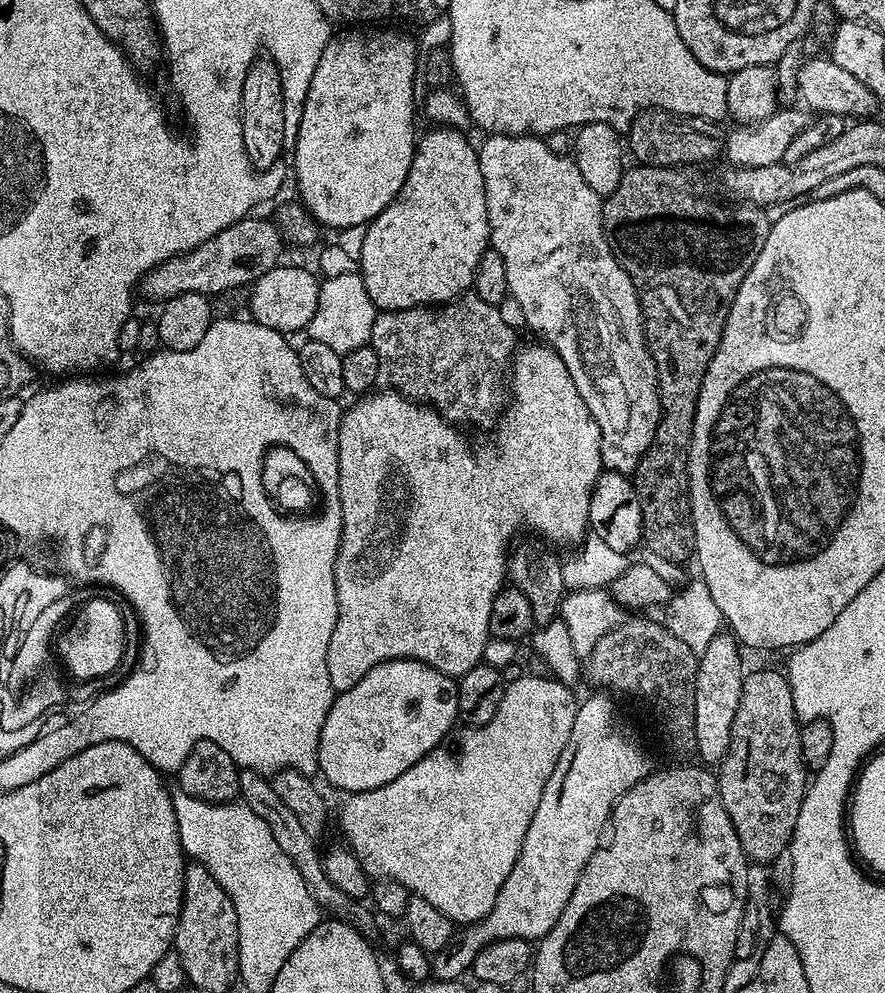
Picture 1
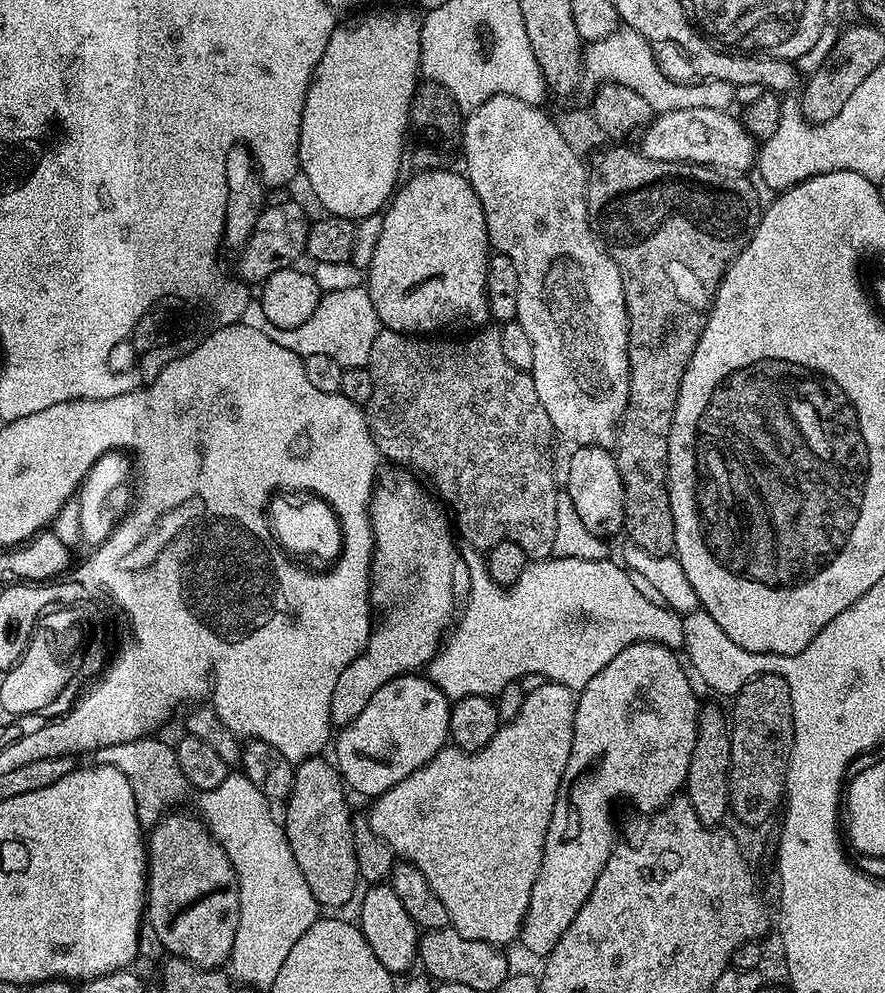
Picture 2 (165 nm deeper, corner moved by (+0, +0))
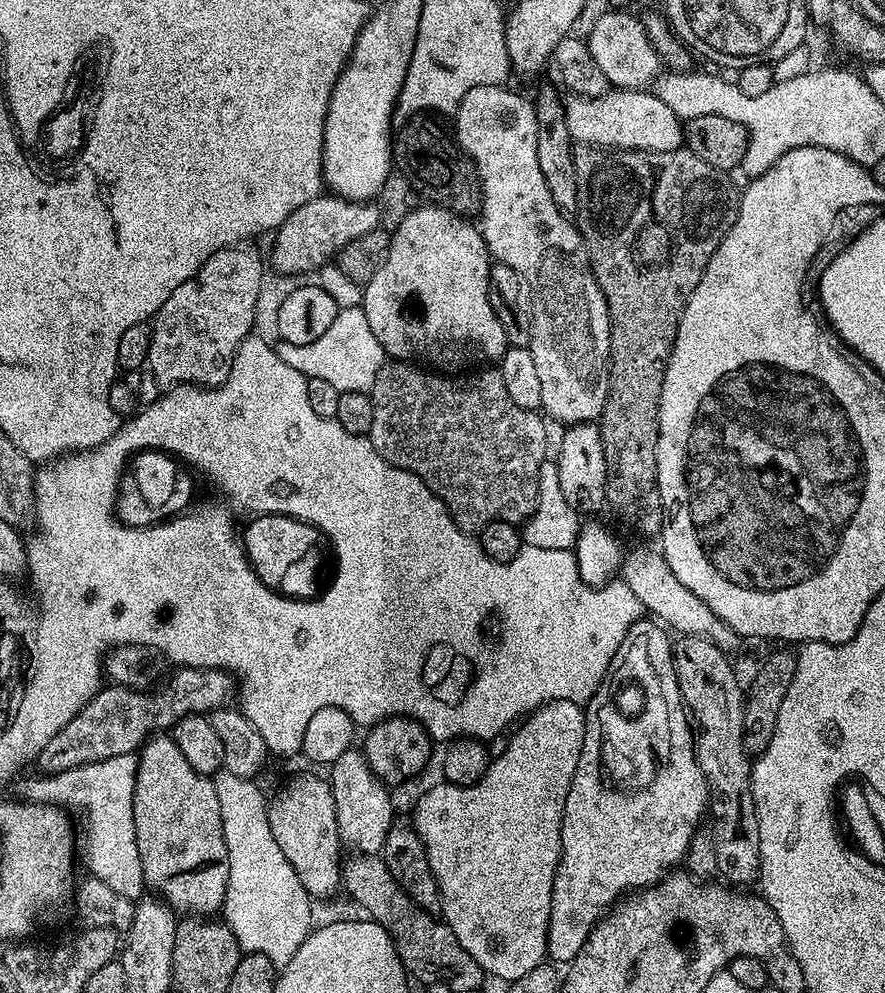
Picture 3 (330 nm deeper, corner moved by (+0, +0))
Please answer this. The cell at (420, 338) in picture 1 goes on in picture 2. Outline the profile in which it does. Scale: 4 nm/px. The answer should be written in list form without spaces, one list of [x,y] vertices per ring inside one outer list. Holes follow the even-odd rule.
[[[381,330],[374,338],[374,346],[370,346],[370,358],[366,365],[373,378],[373,390],[366,405],[368,429],[374,438],[374,446],[385,461],[396,460],[392,462],[407,466],[425,481],[432,480],[431,487],[446,505],[461,541],[464,539],[466,543],[472,544],[468,546],[476,550],[487,550],[503,540],[518,542],[518,546],[526,550],[529,561],[546,560],[552,556],[554,530],[558,530],[556,509],[558,489],[556,489],[556,480],[552,477],[552,468],[548,465],[548,456],[544,453],[544,435],[552,432],[552,423],[548,421],[546,410],[542,410],[542,402],[538,402],[538,390],[534,390],[531,371],[518,369],[506,360],[505,355],[502,354],[499,331],[484,331],[488,330],[473,331],[465,340],[440,340],[444,338],[421,338],[416,334]]]

